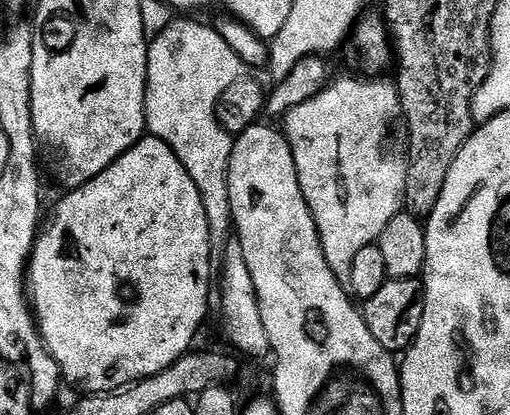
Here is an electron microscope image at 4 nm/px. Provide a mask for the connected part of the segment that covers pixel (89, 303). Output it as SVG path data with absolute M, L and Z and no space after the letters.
M142 137L127 153L123 153L103 173L99 173L87 185L74 187L57 203L53 216L40 228L33 257L27 268L27 283L31 288L31 310L37 320L37 330L49 355L59 365L61 378L66 384L78 387L86 396L108 395L122 388L129 388L141 379L163 373L169 366L188 354L205 323L209 311L209 278L215 275L215 248L209 238L207 209L203 209L203 197L191 181L191 173L183 169L179 157L162 139Z

